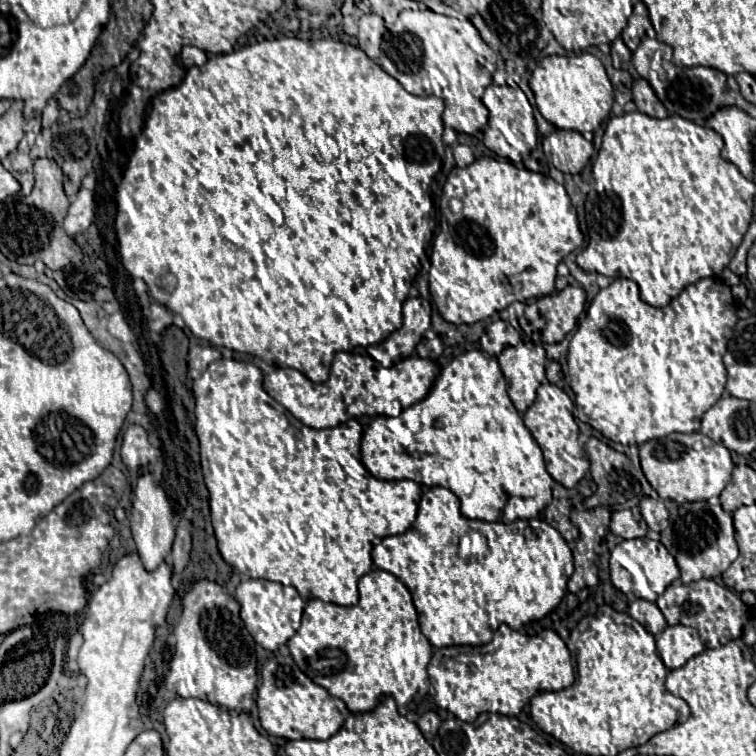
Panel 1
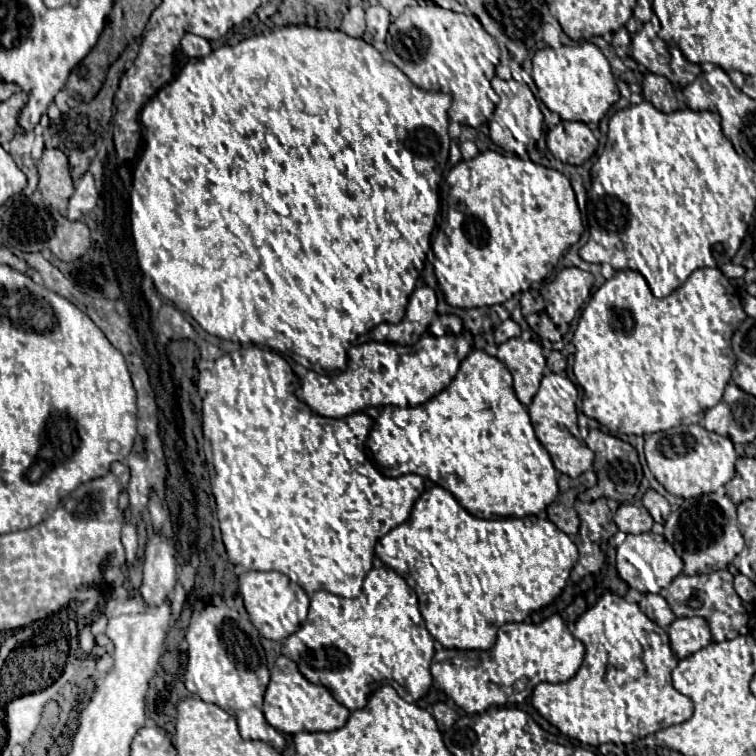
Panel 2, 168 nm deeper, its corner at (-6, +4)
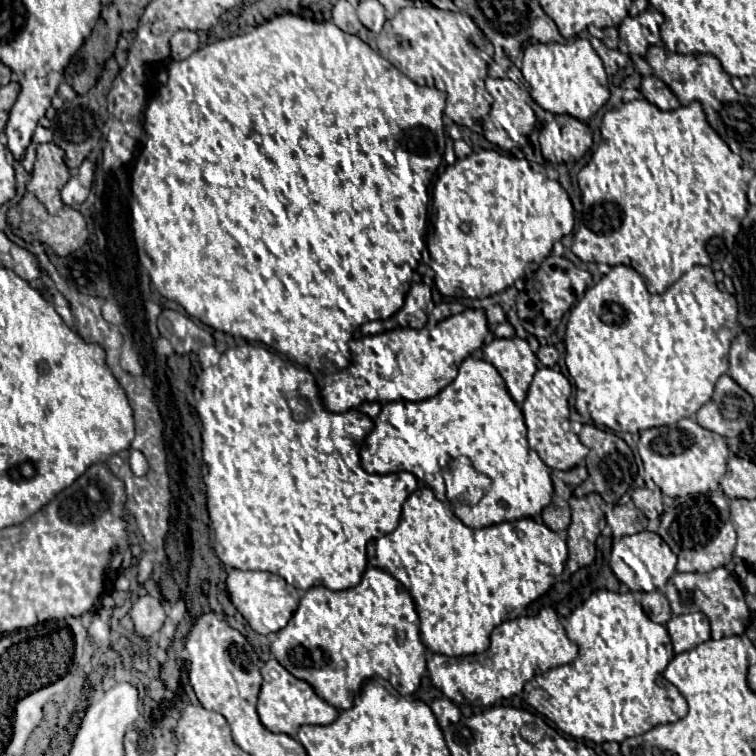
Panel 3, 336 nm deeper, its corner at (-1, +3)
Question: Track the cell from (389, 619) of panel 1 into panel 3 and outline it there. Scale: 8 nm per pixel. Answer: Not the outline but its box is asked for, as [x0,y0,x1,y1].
[270,568,426,710]

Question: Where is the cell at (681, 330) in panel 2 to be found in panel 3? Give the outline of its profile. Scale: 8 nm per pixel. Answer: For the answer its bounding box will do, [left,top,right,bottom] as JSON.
[566,266,740,434]

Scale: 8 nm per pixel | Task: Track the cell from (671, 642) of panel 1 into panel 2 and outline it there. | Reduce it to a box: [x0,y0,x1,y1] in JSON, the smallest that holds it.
[669,617,711,659]

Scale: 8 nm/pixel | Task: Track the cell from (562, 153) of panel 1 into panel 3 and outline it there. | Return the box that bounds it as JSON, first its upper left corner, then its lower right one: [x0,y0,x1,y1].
[539,114,592,164]

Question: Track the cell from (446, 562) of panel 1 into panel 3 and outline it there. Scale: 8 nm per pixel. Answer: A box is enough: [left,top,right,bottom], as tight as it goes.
[368,486,566,656]

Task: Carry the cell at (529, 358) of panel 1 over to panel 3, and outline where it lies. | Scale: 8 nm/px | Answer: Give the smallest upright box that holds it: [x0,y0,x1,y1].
[482,338,536,404]

